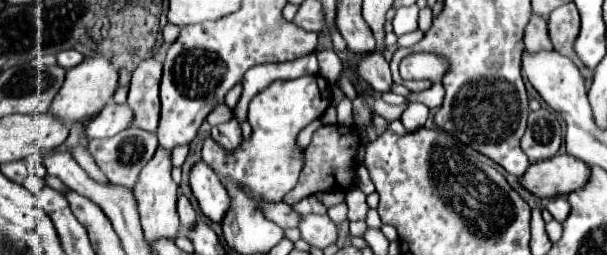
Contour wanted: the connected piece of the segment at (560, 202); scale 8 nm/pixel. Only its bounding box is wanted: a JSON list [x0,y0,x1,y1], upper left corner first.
[547,196,569,222]

